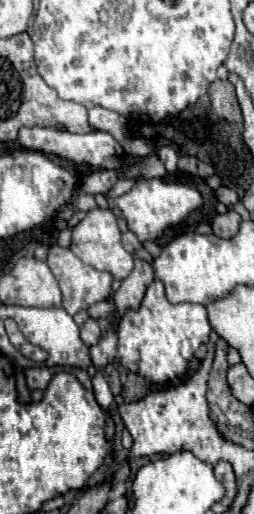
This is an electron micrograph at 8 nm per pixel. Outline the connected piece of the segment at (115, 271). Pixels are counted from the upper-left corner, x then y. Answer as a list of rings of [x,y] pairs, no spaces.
[[[94,208],[90,210],[72,230],[72,244],[70,250],[88,266],[96,268],[96,270],[104,270],[110,272],[116,280],[124,280],[130,270],[132,270],[132,254],[124,250],[122,242],[120,242],[120,228],[116,224],[116,216],[112,214],[112,210],[100,210]]]

